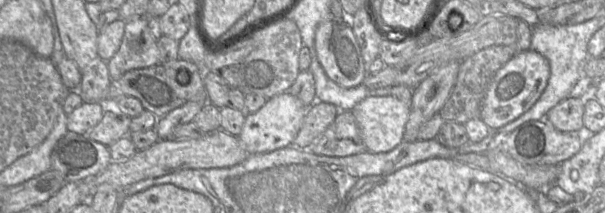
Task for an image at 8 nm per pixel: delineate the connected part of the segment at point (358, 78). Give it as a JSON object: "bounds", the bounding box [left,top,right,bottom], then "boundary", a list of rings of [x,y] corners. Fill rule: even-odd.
{"bounds":[314,16,367,88],"boundary":[[[332,16],[321,22],[315,31],[314,45],[317,59],[332,81],[345,88],[356,87],[363,83],[367,74],[361,50],[352,28],[343,19]]]}

